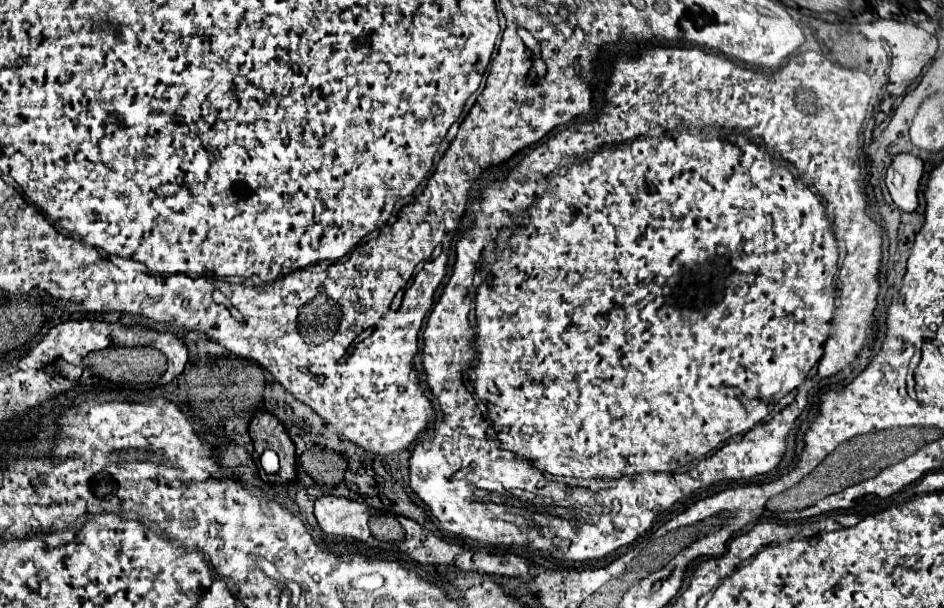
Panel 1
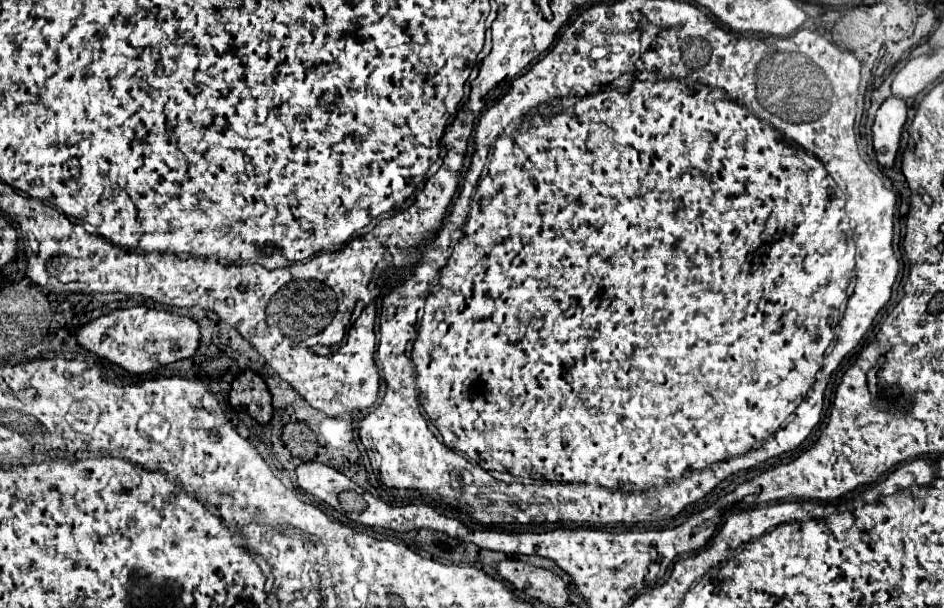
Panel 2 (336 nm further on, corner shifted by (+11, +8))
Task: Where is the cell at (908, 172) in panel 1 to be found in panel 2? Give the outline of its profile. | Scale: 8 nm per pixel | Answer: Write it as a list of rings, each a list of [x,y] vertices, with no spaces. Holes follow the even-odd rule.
[[[895,95],[887,97],[877,109],[877,117],[873,121],[873,147],[877,161],[883,167],[891,167],[895,163],[905,117],[907,117],[905,101],[897,99]]]

